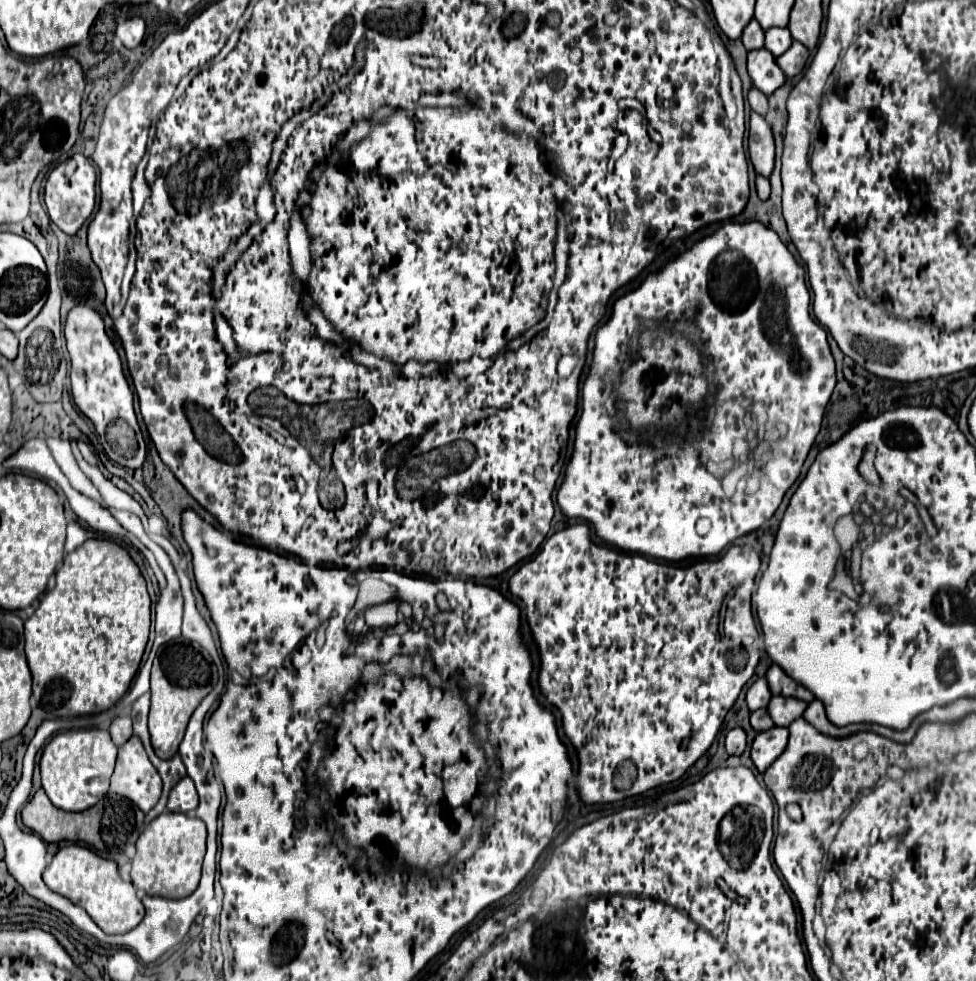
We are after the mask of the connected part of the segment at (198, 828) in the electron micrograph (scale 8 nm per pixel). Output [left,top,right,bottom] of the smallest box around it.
[132,812,206,898]

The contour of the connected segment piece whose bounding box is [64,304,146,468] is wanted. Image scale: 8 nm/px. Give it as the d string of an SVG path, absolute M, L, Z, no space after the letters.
M74 306L64 324L64 336L70 354L70 390L72 400L93 422L102 438L104 452L128 468L140 468L144 462L144 440L134 414L134 396L123 372L122 360L104 330L104 320L90 306Z

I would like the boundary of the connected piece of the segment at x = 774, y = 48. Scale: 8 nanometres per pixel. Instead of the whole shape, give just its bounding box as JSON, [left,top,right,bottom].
[766,28,794,58]

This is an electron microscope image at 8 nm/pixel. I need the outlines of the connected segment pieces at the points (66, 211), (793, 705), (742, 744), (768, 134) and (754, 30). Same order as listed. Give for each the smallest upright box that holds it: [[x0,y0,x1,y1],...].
[[44,154,96,234],[768,696,806,726],[726,728,746,756],[748,112,774,178],[742,20,764,50]]

